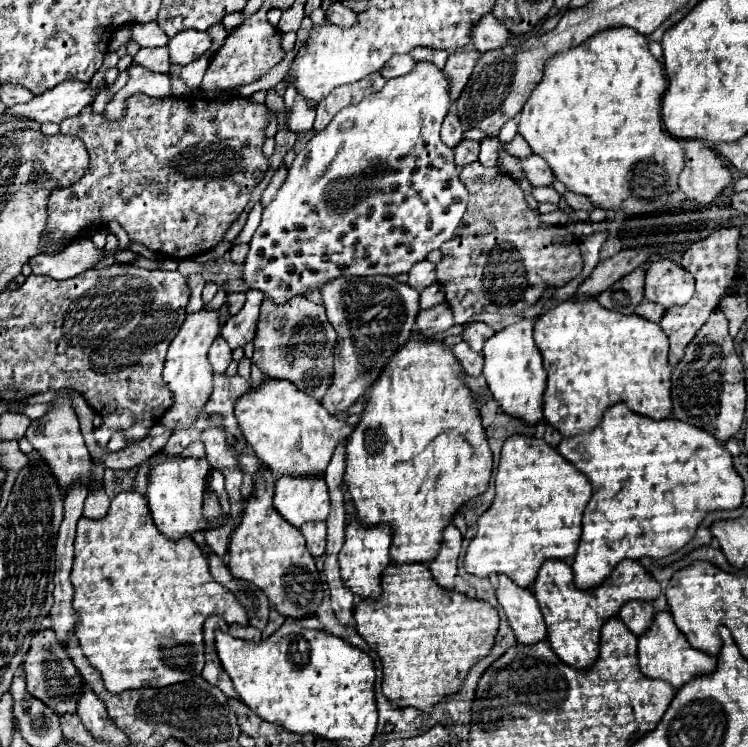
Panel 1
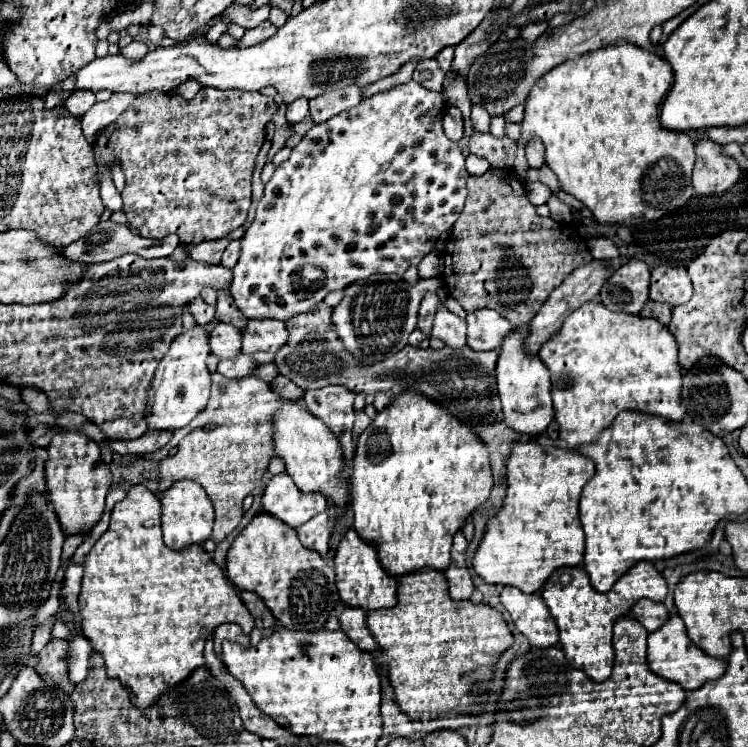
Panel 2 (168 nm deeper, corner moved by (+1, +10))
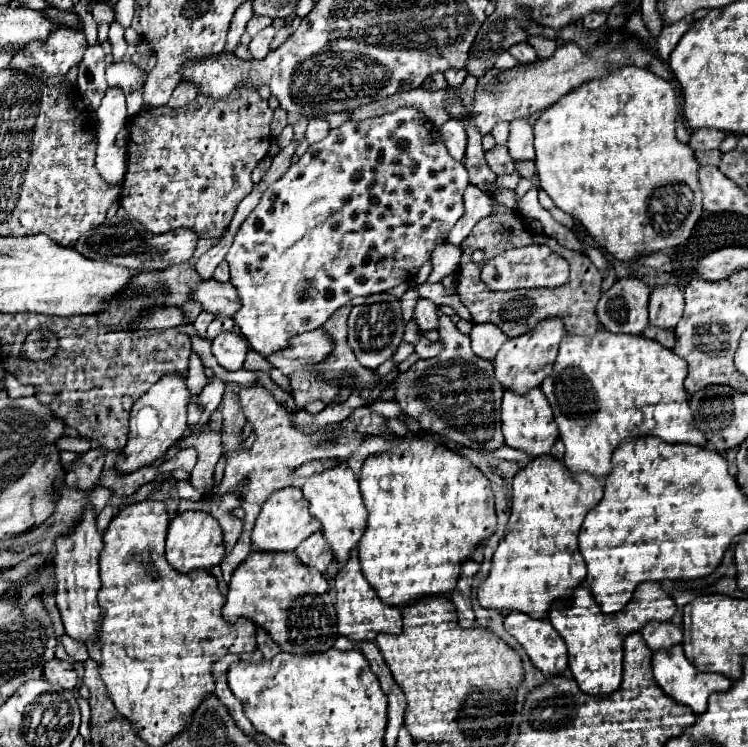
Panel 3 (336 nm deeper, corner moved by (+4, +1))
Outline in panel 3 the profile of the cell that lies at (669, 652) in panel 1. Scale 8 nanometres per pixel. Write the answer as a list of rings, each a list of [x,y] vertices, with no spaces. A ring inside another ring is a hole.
[[[674,645],[672,649],[660,649],[654,651],[652,655],[652,671],[654,671],[654,679],[660,685],[660,689],[670,695],[674,701],[688,705],[694,713],[704,713],[706,711],[706,703],[708,703],[708,695],[714,691],[726,691],[732,681],[720,673],[702,673],[696,671],[696,667],[692,667],[692,663],[688,663],[688,659],[684,657],[682,645]]]

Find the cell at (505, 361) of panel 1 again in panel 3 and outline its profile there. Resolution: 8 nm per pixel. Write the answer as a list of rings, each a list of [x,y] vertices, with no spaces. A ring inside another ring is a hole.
[[[534,387],[532,391],[528,391],[524,395],[504,391],[502,433],[504,433],[504,441],[508,447],[522,449],[532,457],[538,457],[538,455],[544,455],[550,451],[552,443],[558,437],[558,427],[556,427],[556,421],[554,421],[554,415],[552,415],[552,409],[550,409],[546,397],[538,387]]]

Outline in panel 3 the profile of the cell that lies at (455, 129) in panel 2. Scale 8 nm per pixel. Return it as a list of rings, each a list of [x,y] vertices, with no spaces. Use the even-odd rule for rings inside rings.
[[[450,119],[440,127],[440,135],[450,151],[450,155],[458,161],[464,159],[464,149],[466,149],[466,131],[460,119]]]

